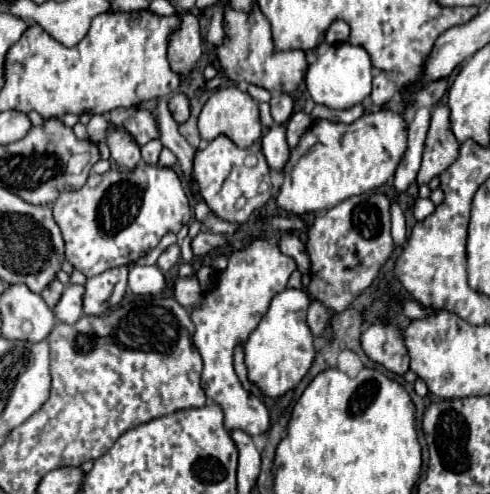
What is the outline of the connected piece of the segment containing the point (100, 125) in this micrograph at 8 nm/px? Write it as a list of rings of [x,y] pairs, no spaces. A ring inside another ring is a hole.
[[[101,114],[91,116],[91,120],[89,120],[89,124],[87,124],[89,138],[91,138],[93,142],[97,142],[99,148],[101,148],[101,158],[109,158],[109,150],[107,150],[107,146],[105,146],[105,132],[107,132],[107,128],[109,128],[109,120],[107,120],[105,116],[101,116]]]

